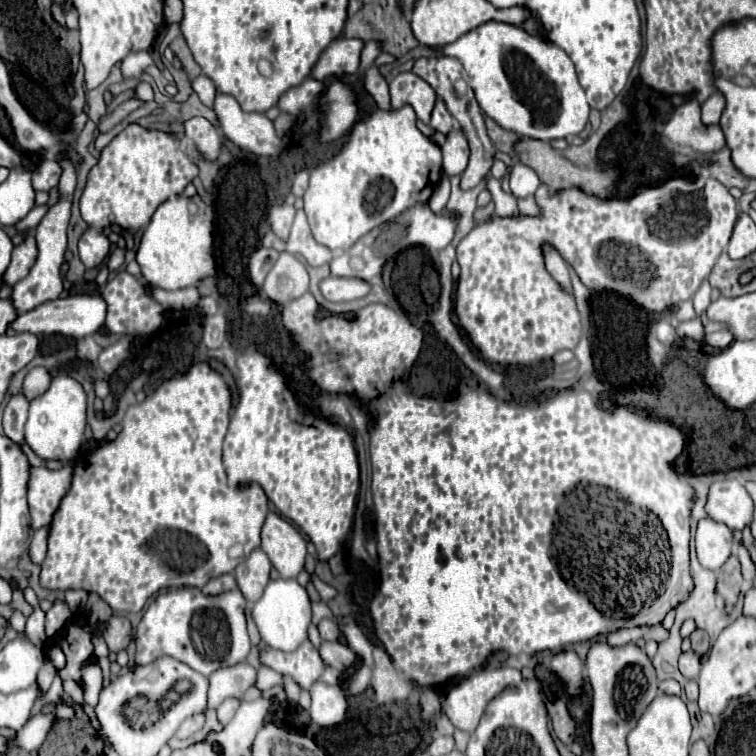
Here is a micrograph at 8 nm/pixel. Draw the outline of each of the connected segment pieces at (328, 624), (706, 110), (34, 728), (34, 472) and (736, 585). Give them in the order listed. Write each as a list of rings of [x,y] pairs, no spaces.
[[[325,618],[325,620],[321,620],[317,626],[319,626],[319,632],[321,632],[321,638],[323,638],[323,640],[335,642],[335,640],[339,638],[339,626],[337,626],[333,620]]]
[[[717,90],[709,96],[709,100],[701,106],[703,110],[703,124],[717,124],[719,118],[721,118],[721,112],[723,112],[723,106],[725,106],[725,98],[723,94],[719,94]]]
[[[37,714],[27,722],[27,726],[23,726],[23,730],[17,732],[15,744],[21,746],[23,750],[39,748],[45,740],[45,734],[51,730],[53,722],[55,722],[55,714]]]
[[[65,464],[59,470],[49,470],[45,466],[31,466],[27,480],[27,500],[31,510],[33,528],[47,526],[53,520],[61,498],[67,494],[73,480],[73,468]]]
[[[729,558],[723,568],[719,570],[719,580],[717,580],[717,594],[723,594],[727,610],[733,608],[737,602],[737,596],[741,592],[741,566],[737,558]]]

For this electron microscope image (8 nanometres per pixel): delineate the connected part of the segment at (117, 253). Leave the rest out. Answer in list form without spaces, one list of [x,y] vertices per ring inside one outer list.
[[[115,249],[110,253],[107,259],[107,267],[109,271],[117,272],[118,267],[121,267],[125,261],[125,251],[123,249]]]

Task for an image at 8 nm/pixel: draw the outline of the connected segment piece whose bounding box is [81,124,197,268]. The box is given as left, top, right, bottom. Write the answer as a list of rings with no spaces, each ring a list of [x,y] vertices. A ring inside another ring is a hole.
[[[129,124],[121,134],[117,134],[111,144],[103,148],[97,166],[93,166],[93,170],[89,172],[87,188],[81,196],[81,216],[89,226],[82,237],[81,262],[85,264],[85,268],[97,268],[107,258],[111,242],[102,233],[107,226],[119,224],[121,228],[145,228],[147,222],[151,222],[151,214],[155,214],[159,204],[163,204],[167,198],[179,196],[195,176],[197,166],[187,156],[185,146],[173,136],[157,130],[145,130],[139,124]]]

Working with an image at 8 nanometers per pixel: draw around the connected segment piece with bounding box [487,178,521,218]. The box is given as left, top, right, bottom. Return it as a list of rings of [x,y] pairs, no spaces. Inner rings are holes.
[[[489,178],[487,180],[487,188],[493,196],[493,202],[495,202],[495,214],[499,218],[517,218],[521,216],[519,208],[517,208],[517,198],[513,194],[505,194],[501,190],[501,182],[495,180],[495,178]]]

